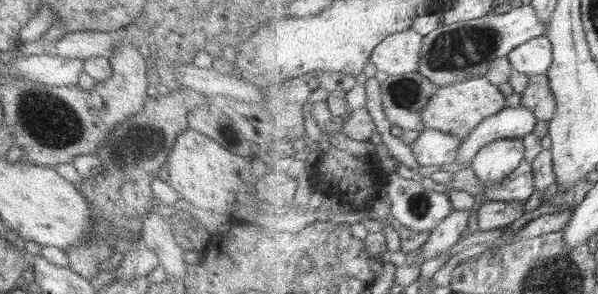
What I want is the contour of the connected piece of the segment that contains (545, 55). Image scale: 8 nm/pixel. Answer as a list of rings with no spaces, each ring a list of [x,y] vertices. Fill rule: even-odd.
[[[547,35],[539,36],[516,47],[508,55],[515,70],[526,73],[530,78],[546,75],[553,63],[553,46]]]

